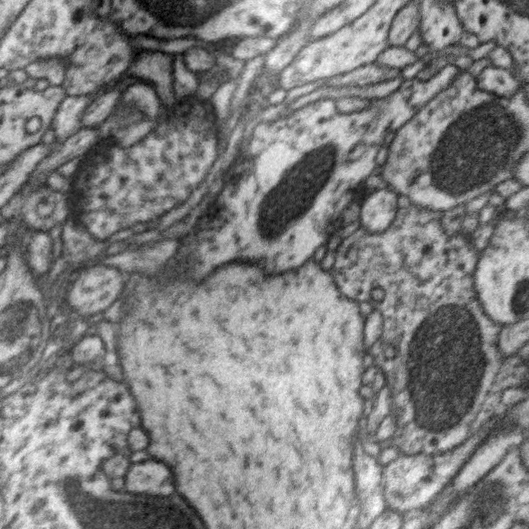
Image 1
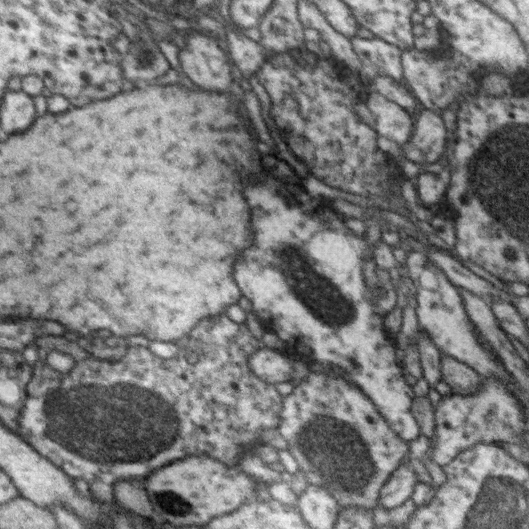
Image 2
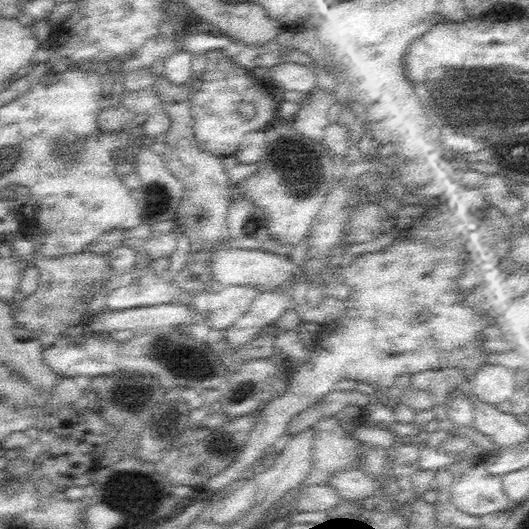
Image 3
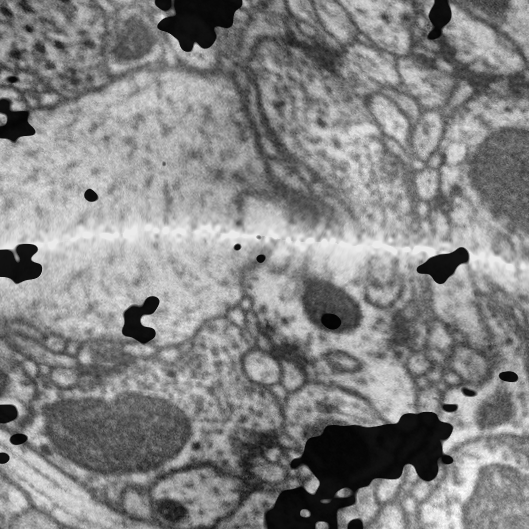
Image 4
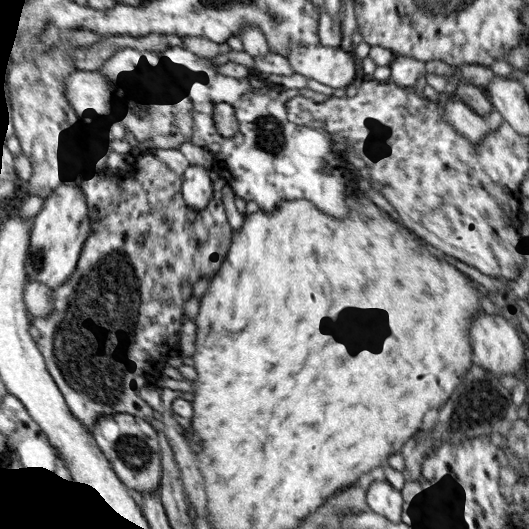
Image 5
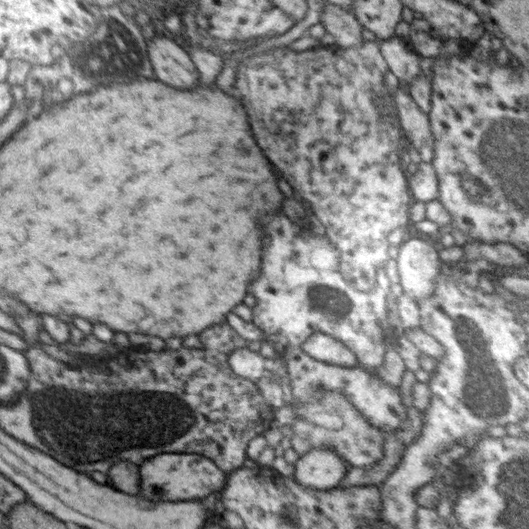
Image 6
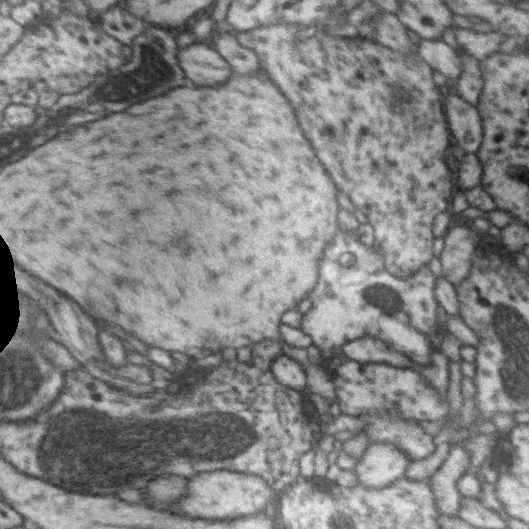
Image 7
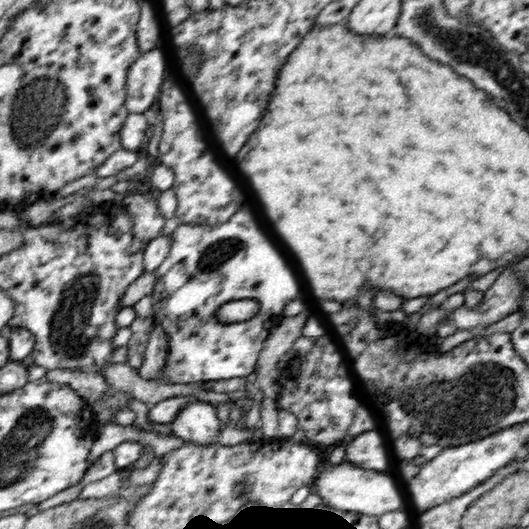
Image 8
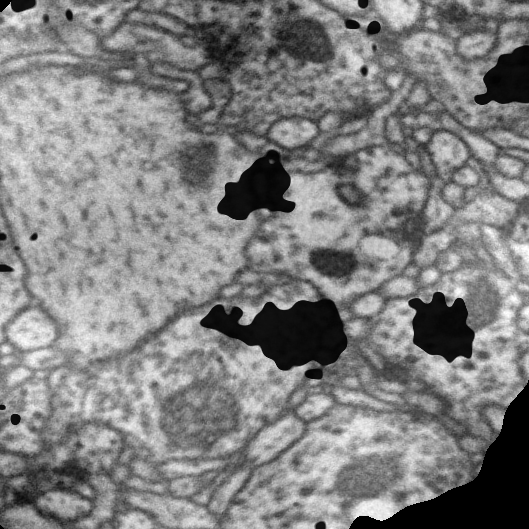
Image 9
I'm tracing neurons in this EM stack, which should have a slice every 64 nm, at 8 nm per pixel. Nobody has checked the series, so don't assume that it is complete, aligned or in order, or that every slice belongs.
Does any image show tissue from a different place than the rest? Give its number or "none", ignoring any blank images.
3

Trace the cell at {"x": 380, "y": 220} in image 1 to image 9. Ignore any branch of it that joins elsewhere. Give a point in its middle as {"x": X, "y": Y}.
{"x": 292, "y": 133}

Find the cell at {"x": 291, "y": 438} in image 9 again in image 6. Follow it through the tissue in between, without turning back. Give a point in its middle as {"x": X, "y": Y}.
{"x": 419, "y": 126}

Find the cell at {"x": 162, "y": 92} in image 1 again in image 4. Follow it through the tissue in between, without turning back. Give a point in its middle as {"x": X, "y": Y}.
{"x": 427, "y": 135}

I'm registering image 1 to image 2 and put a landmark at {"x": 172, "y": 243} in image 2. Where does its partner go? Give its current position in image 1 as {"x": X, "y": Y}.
{"x": 268, "y": 326}

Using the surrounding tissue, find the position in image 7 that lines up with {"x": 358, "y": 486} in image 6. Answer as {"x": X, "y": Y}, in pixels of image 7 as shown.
{"x": 410, "y": 483}

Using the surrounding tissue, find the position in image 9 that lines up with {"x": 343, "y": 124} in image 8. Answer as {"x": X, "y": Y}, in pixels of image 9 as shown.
{"x": 118, "y": 260}

